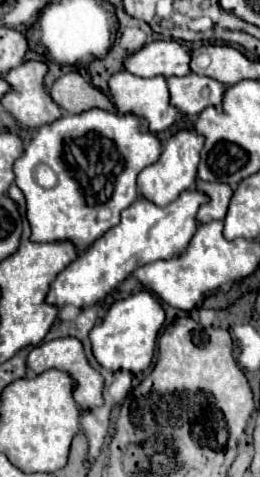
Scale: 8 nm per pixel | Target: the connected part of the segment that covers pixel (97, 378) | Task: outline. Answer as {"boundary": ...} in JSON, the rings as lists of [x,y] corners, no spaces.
{"boundary":[[[55,338],[55,340],[49,340],[49,342],[43,342],[43,344],[35,346],[29,352],[27,364],[29,364],[29,368],[35,374],[41,374],[41,372],[51,370],[51,368],[67,372],[73,378],[73,382],[75,382],[75,386],[73,386],[73,398],[75,398],[75,402],[83,410],[91,410],[91,408],[97,408],[97,406],[103,404],[103,396],[101,396],[103,376],[89,366],[87,358],[85,358],[85,352],[83,352],[83,346],[81,346],[81,342],[77,338]]]}

